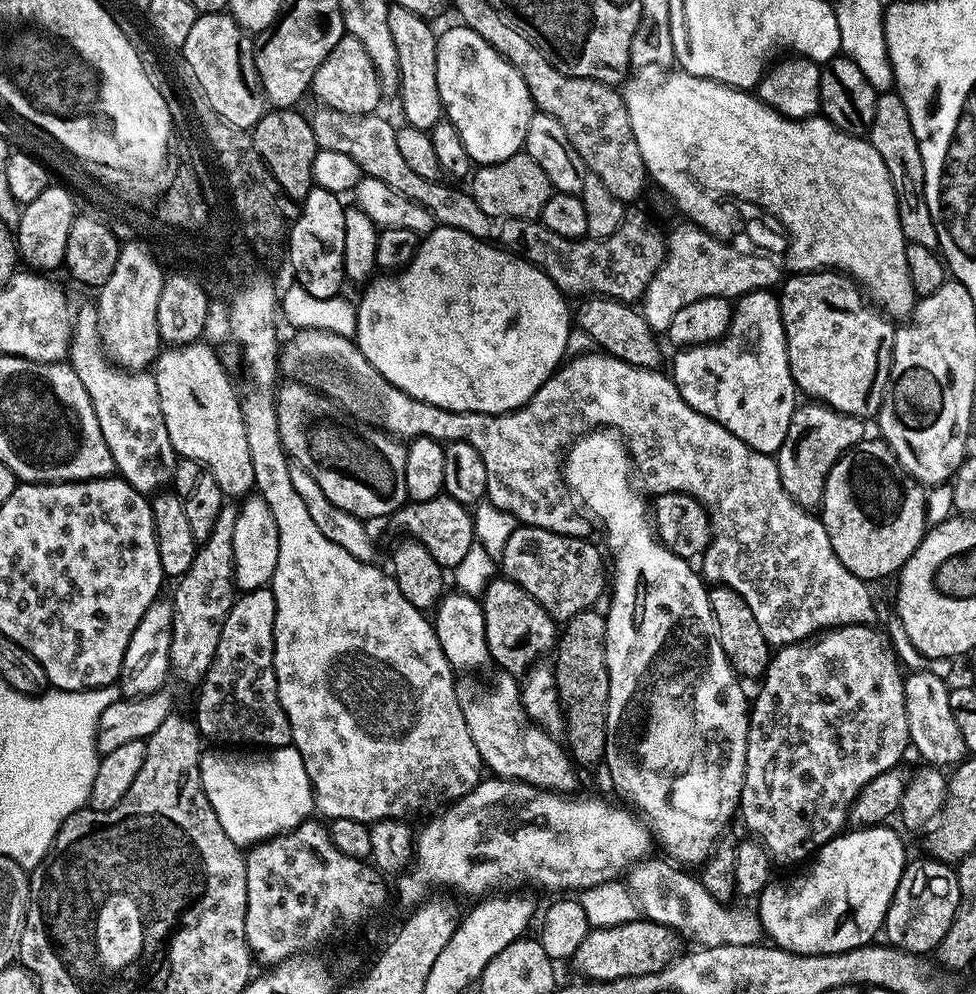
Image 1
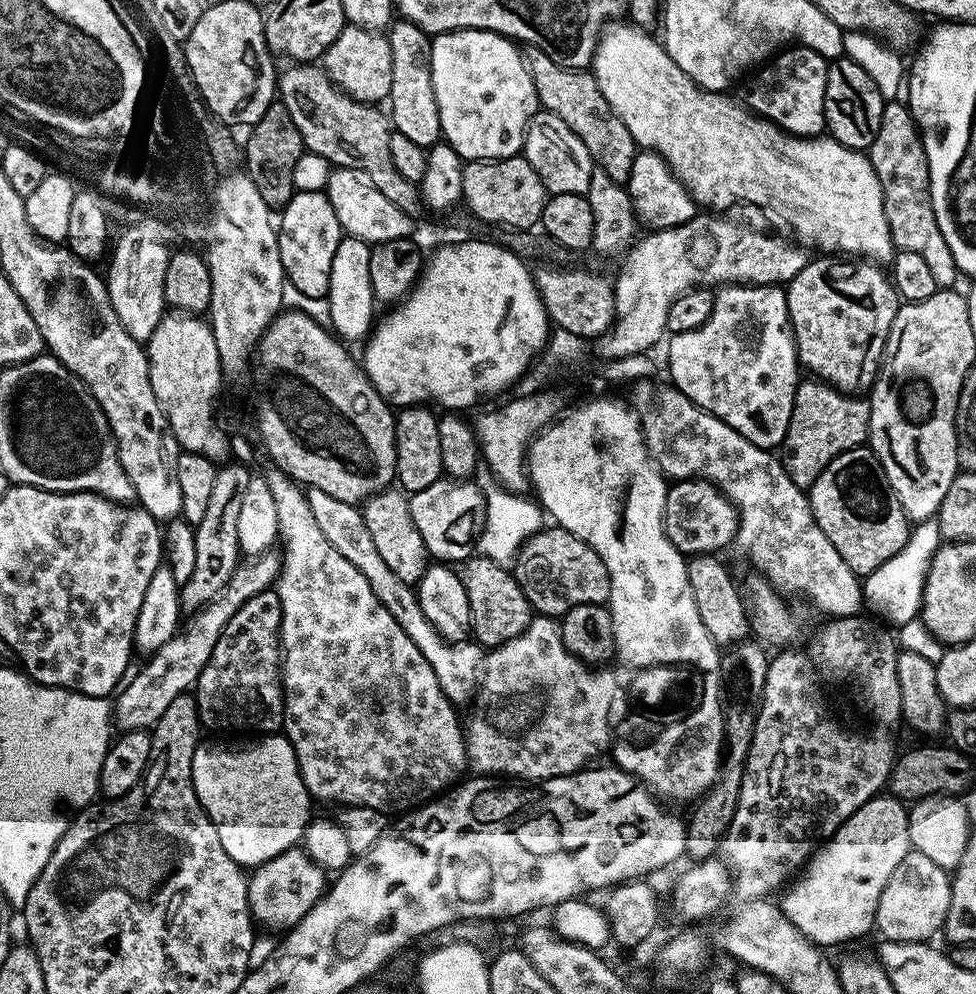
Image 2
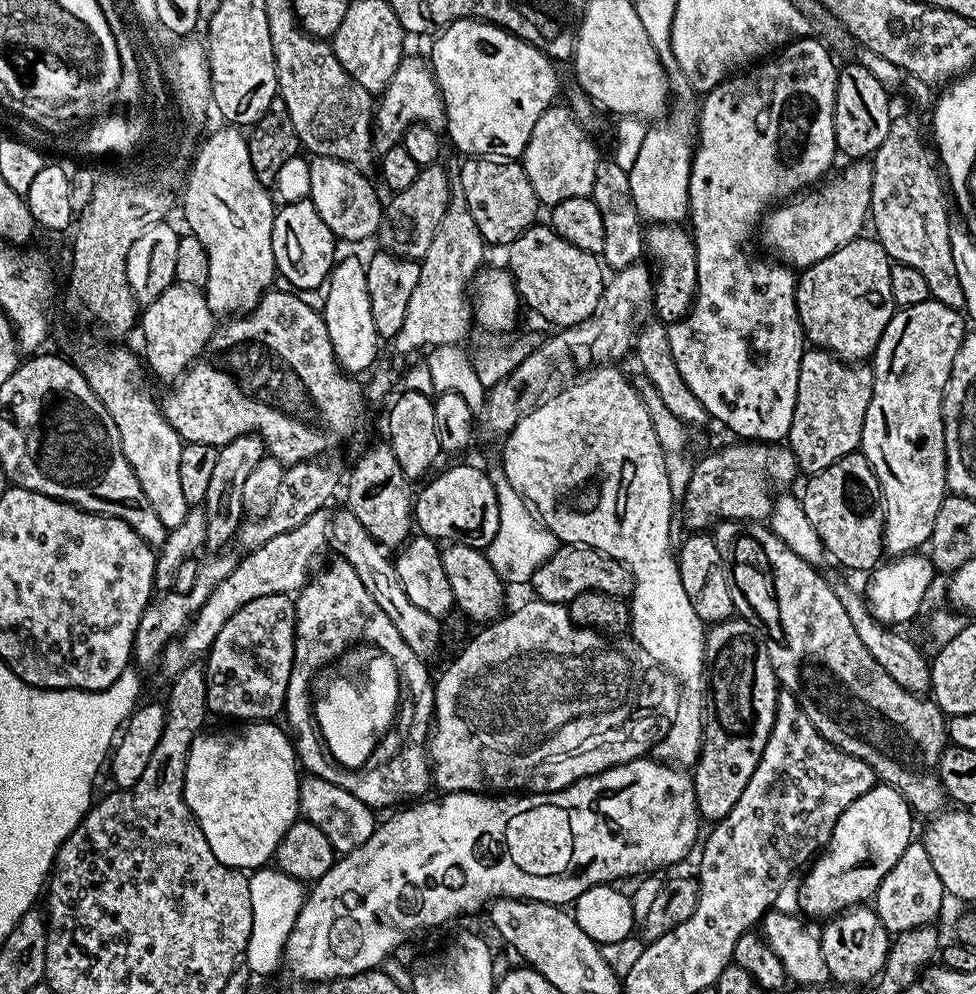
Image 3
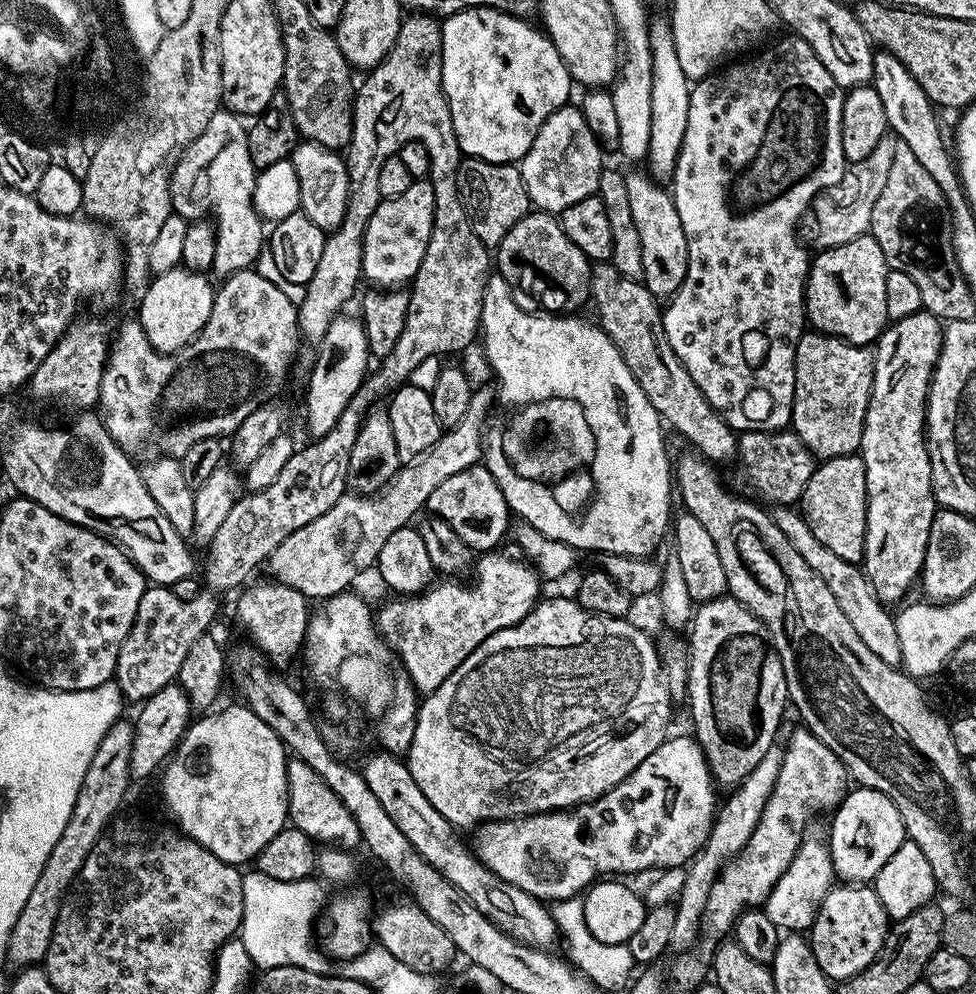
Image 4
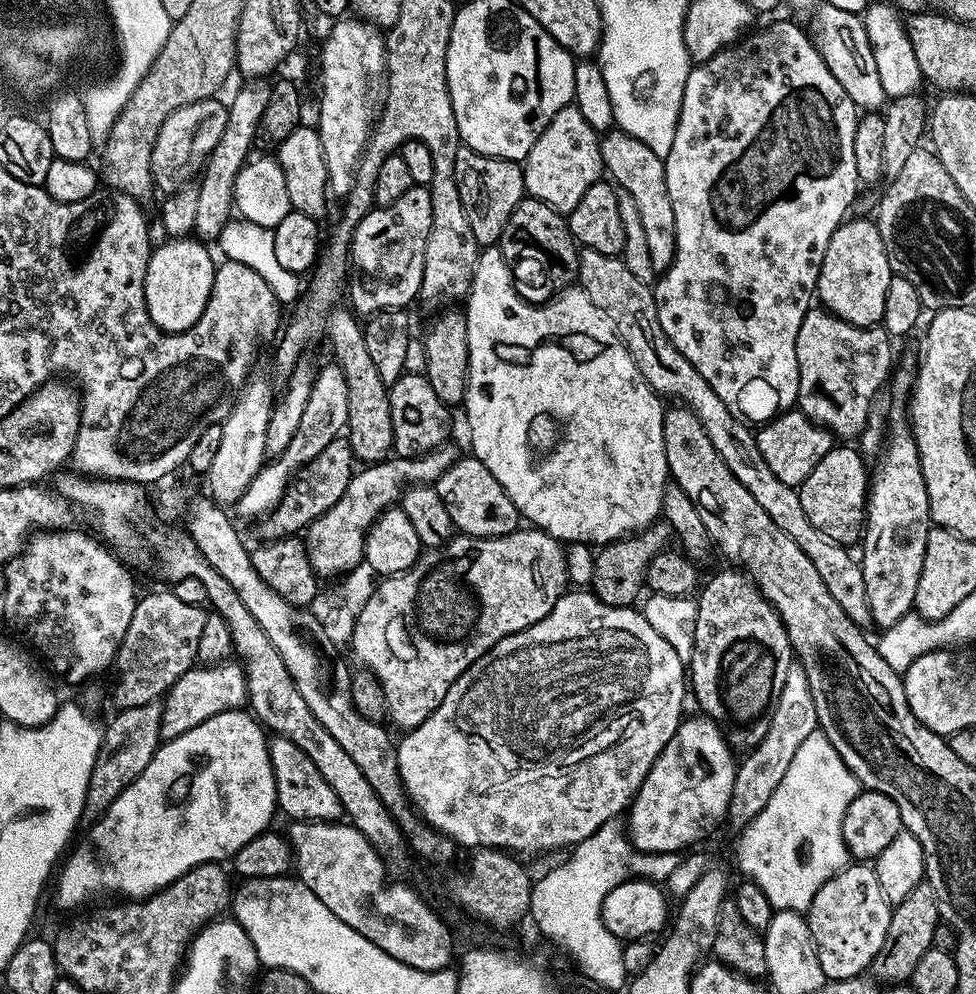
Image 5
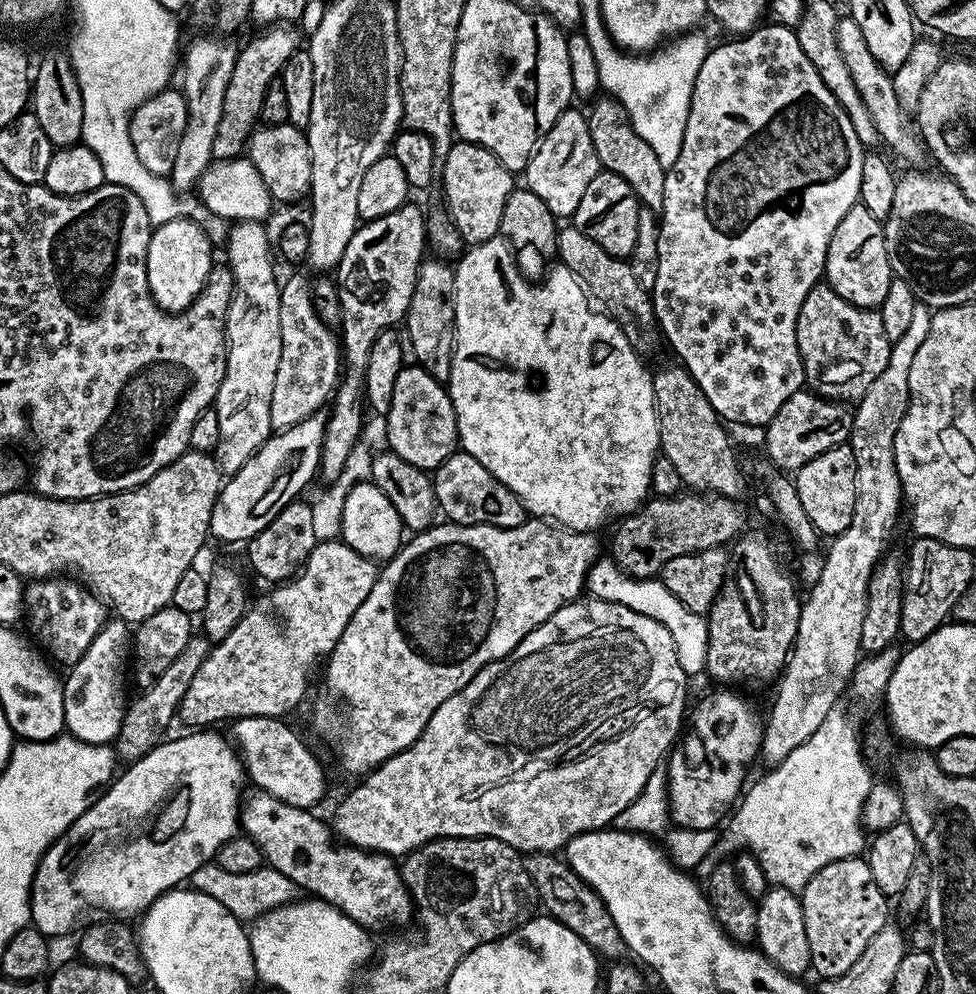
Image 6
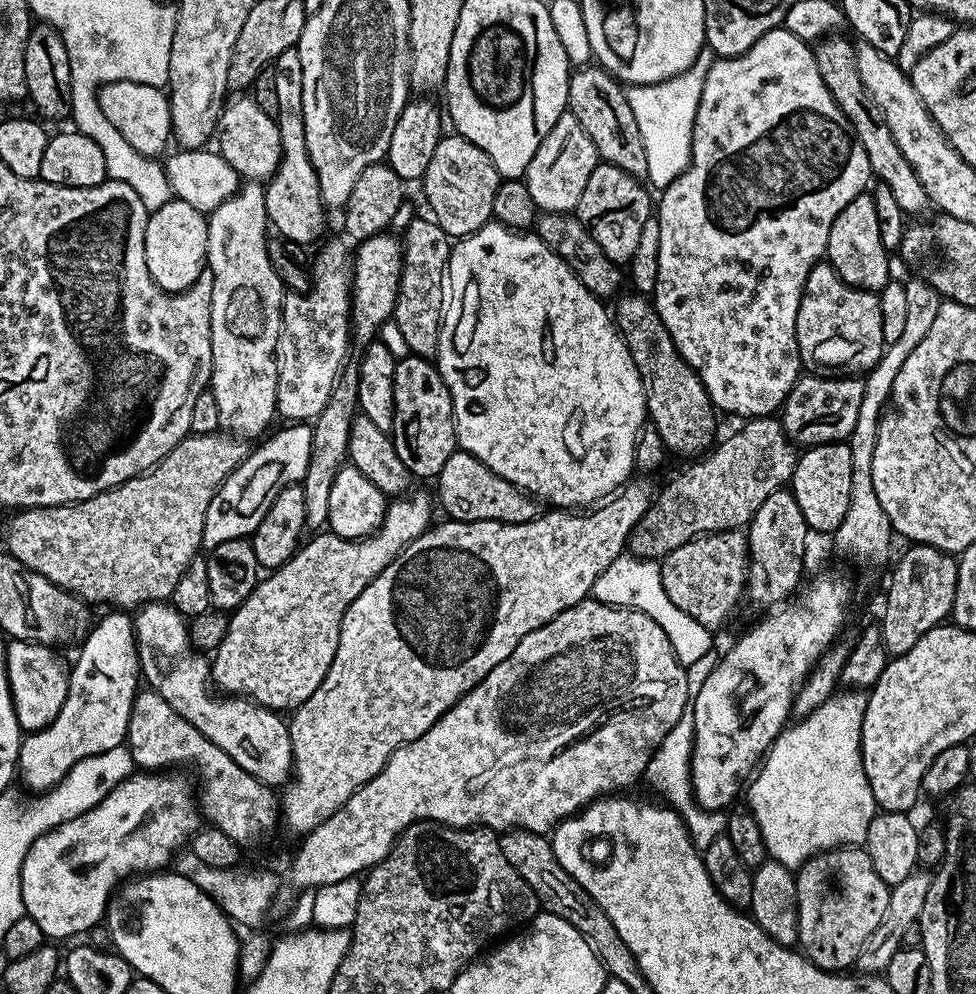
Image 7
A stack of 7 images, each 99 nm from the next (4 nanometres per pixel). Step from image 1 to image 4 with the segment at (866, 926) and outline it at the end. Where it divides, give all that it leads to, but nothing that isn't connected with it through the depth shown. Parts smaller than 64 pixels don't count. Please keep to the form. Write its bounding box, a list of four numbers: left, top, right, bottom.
[826,786,906,882]

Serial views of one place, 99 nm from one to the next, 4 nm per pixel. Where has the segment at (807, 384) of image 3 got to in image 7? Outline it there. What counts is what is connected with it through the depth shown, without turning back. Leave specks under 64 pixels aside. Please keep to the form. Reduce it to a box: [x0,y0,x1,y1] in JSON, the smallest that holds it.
[796,262,885,374]

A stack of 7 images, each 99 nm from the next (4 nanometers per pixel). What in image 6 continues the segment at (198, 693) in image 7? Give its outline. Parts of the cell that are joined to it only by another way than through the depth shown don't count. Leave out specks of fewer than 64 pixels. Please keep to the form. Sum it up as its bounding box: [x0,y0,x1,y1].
[230,716,324,809]

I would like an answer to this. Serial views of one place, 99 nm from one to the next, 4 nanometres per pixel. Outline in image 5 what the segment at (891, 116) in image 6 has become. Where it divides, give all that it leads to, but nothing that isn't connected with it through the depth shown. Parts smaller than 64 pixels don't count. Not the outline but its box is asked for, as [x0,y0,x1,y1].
[810,2,886,113]

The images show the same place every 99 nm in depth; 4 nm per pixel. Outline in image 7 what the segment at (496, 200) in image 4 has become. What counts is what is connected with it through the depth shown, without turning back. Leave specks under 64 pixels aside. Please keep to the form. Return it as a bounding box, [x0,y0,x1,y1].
[422,134,502,238]

